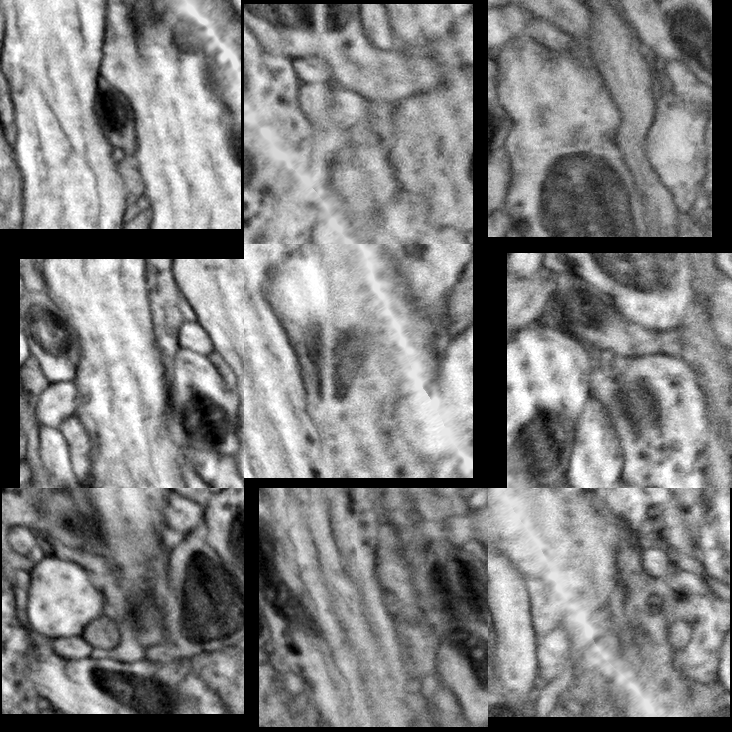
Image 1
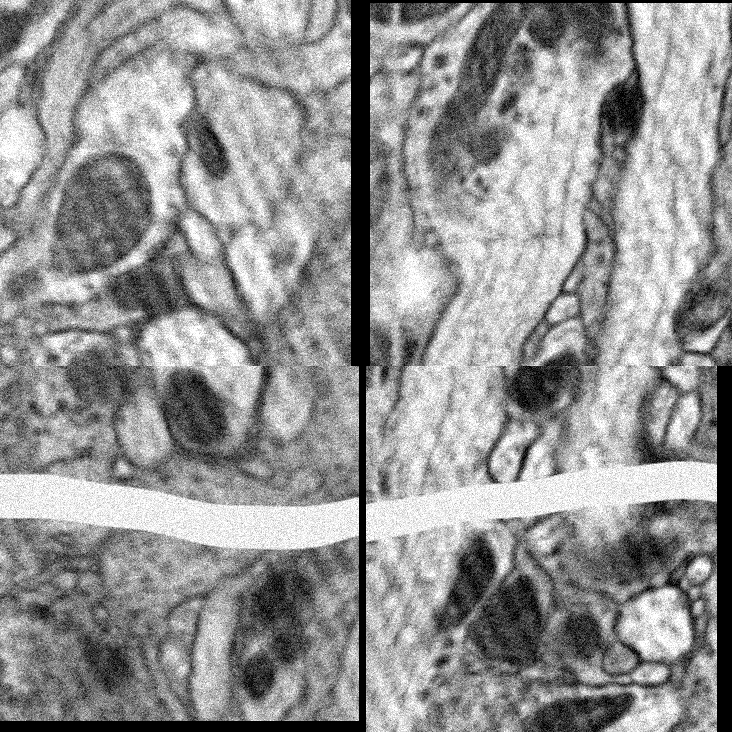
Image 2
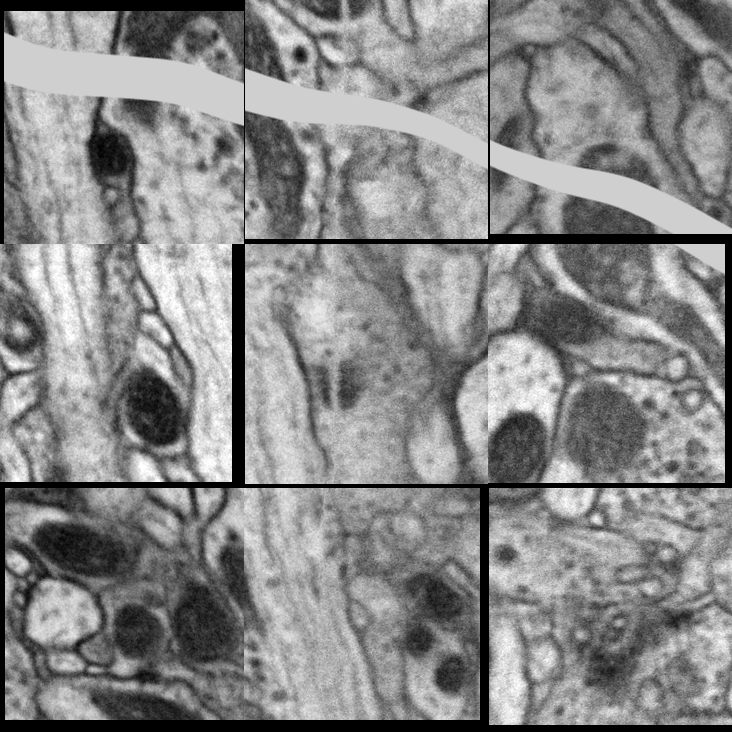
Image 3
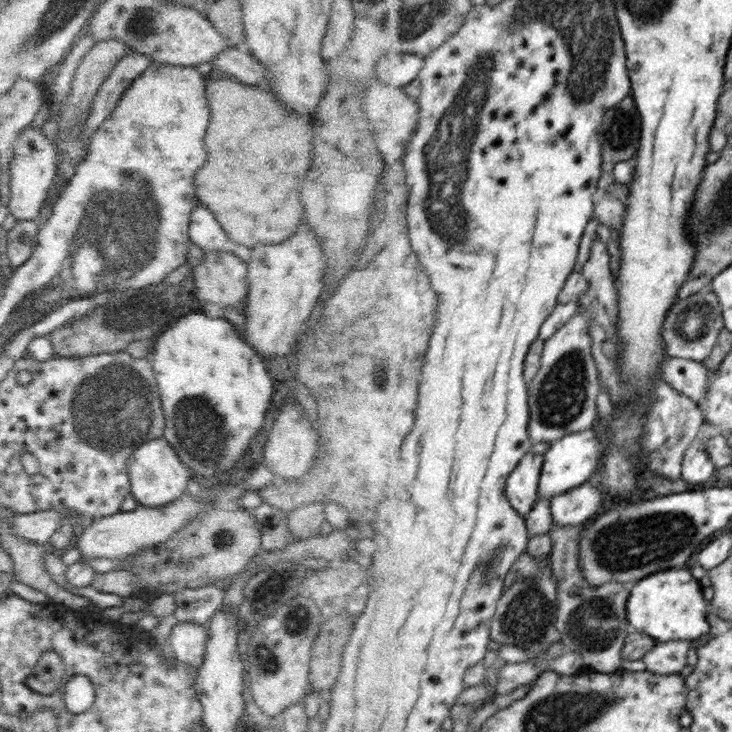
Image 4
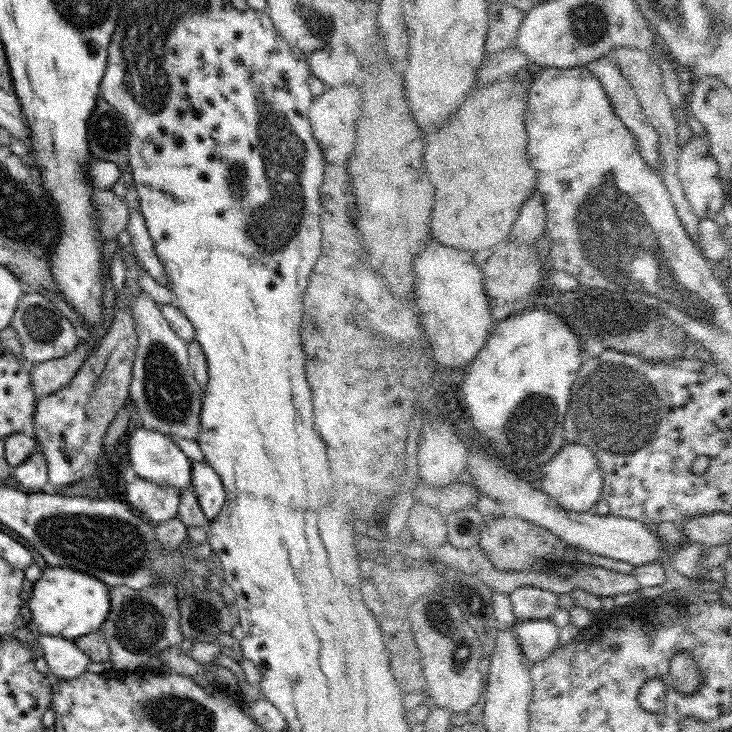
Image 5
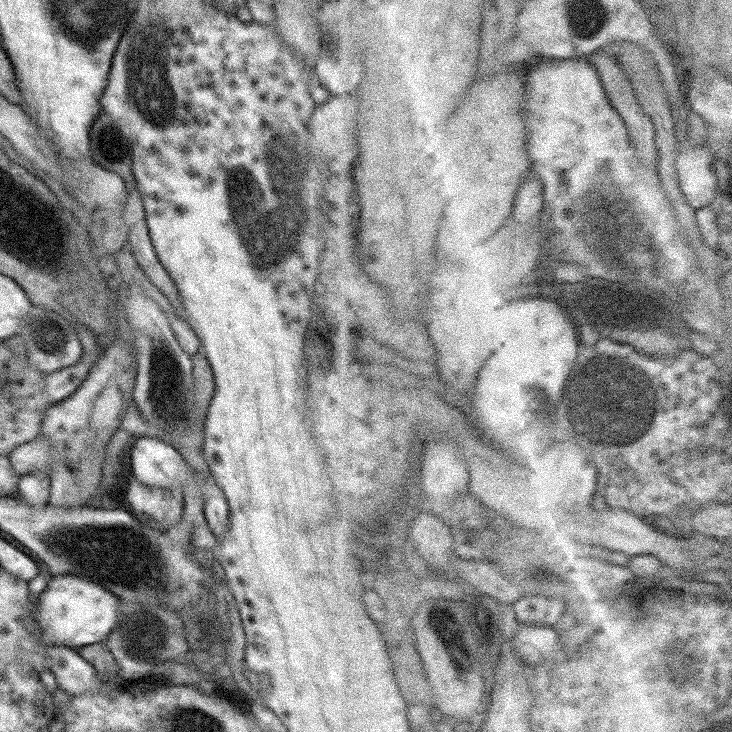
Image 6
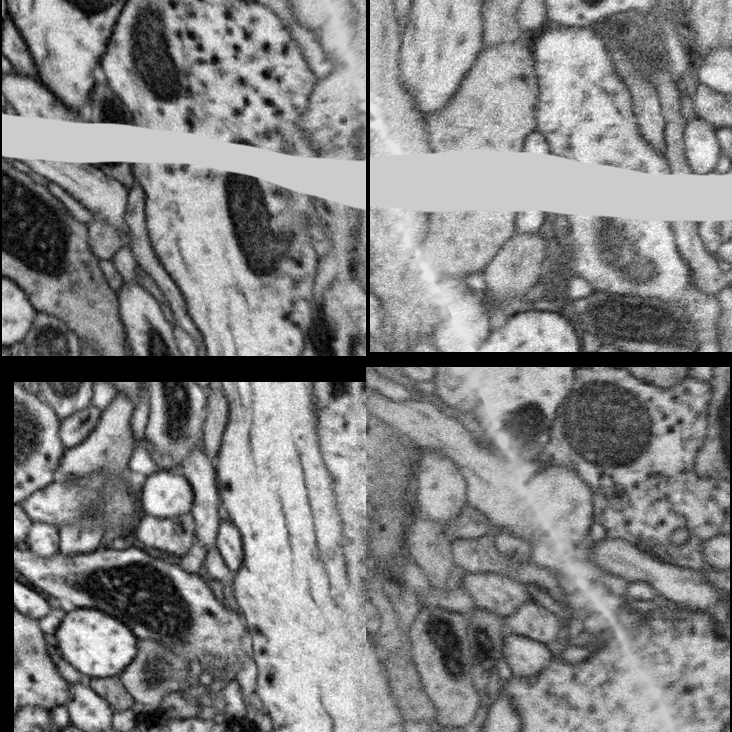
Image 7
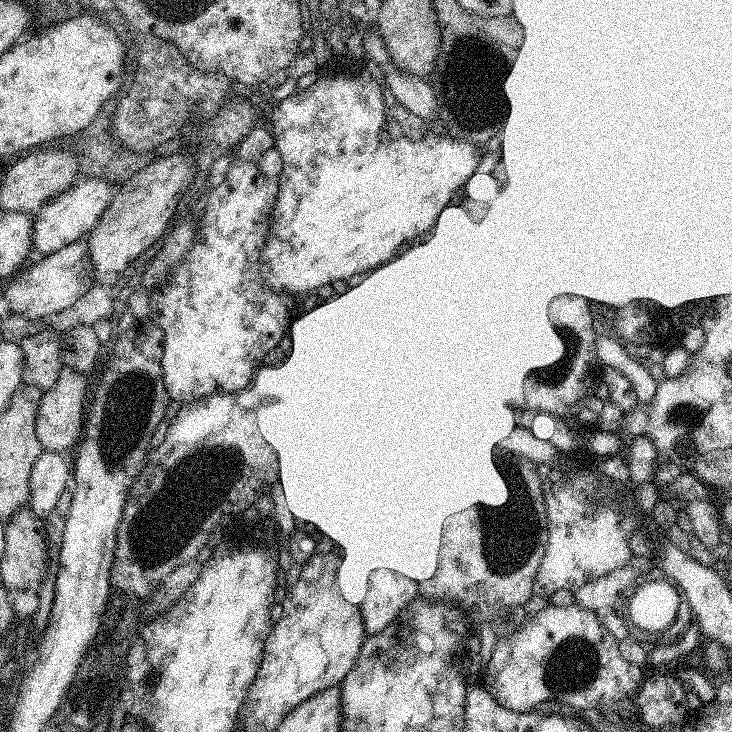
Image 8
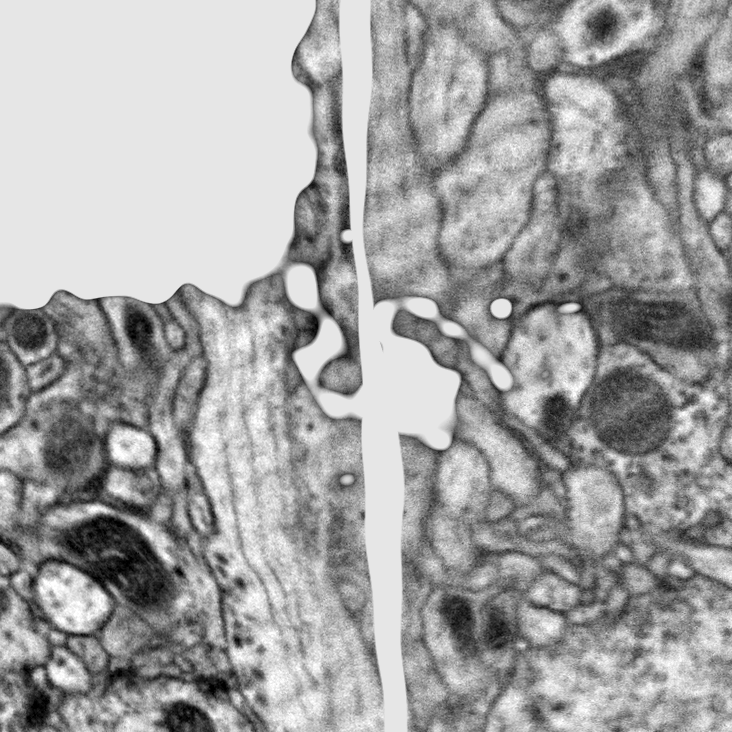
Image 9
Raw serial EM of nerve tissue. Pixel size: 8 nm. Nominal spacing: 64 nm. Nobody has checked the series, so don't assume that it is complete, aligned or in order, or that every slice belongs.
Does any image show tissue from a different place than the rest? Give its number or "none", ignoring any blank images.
8

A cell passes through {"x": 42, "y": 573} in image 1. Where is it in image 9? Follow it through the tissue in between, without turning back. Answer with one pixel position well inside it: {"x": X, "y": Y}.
{"x": 73, "y": 600}

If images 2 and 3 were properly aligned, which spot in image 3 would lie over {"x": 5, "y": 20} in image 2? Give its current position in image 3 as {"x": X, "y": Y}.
{"x": 715, "y": 10}

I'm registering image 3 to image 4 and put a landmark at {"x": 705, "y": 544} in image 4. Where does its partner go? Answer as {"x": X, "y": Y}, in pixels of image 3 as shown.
{"x": 25, "y": 553}

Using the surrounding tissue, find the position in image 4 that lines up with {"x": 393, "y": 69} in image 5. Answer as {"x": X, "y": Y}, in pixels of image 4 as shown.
{"x": 338, "y": 69}

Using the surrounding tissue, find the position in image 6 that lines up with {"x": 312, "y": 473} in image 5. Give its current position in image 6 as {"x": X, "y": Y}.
{"x": 316, "y": 483}

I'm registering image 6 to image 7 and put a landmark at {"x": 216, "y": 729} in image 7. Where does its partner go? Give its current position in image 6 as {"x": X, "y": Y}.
{"x": 204, "y": 697}

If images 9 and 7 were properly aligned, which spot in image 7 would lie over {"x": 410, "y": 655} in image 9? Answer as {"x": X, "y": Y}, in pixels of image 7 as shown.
{"x": 401, "y": 677}

